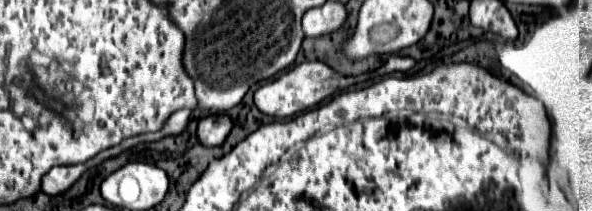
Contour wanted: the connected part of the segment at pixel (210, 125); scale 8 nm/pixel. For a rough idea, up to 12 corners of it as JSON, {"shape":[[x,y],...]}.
{"shape":[[223,114],[201,118],[197,140],[207,148],[225,142],[233,122]]}

